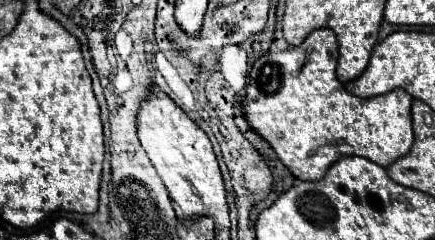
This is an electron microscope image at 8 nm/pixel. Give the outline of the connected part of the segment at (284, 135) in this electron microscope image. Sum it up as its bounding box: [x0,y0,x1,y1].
[245,29,413,181]

